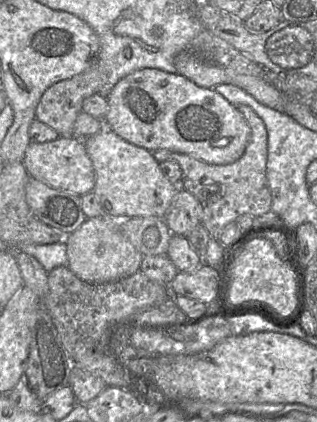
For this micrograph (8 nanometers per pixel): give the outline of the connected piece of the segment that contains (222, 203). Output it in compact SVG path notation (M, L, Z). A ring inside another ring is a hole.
M249 106L235 107L244 116L251 135L244 154L234 163L215 165L170 150L150 151L158 163L175 161L180 165L182 187L198 200L202 208L202 225L217 241L222 230L241 215L249 214L257 217L269 212L272 205L272 195L266 177L267 131L265 125Z

